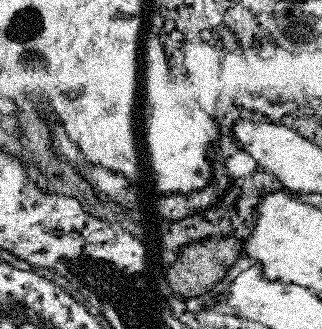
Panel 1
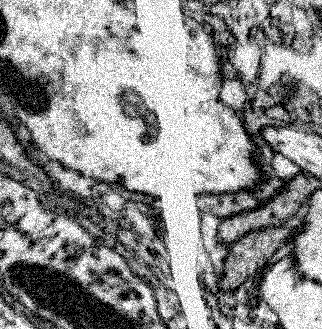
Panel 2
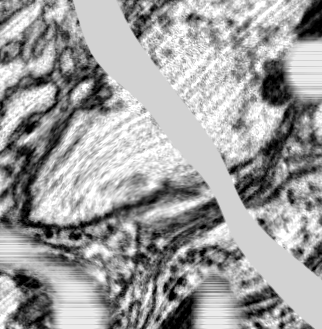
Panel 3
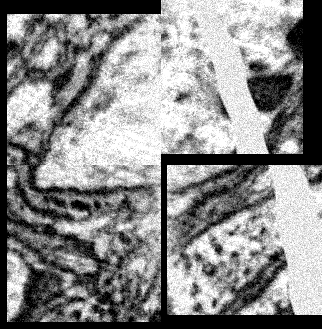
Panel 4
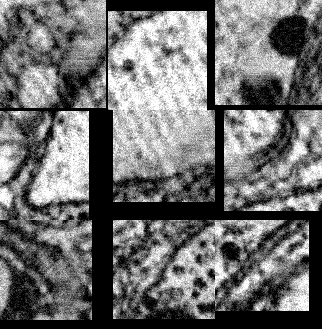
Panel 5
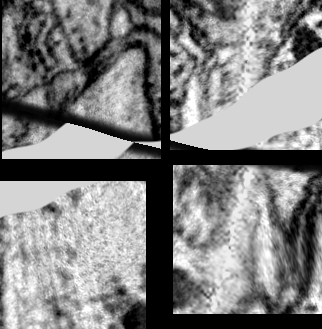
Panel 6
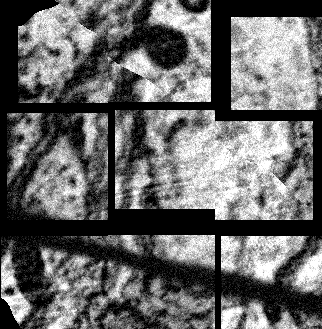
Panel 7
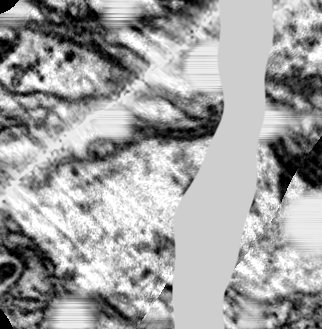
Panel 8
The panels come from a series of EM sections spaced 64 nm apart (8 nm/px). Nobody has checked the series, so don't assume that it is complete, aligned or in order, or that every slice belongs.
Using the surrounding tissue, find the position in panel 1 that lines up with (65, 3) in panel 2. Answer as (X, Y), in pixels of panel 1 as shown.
(97, 2)

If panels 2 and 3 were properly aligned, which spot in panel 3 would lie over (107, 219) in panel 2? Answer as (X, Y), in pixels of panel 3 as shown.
(183, 227)

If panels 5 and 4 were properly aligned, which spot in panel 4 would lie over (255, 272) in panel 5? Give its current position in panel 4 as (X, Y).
(247, 302)

